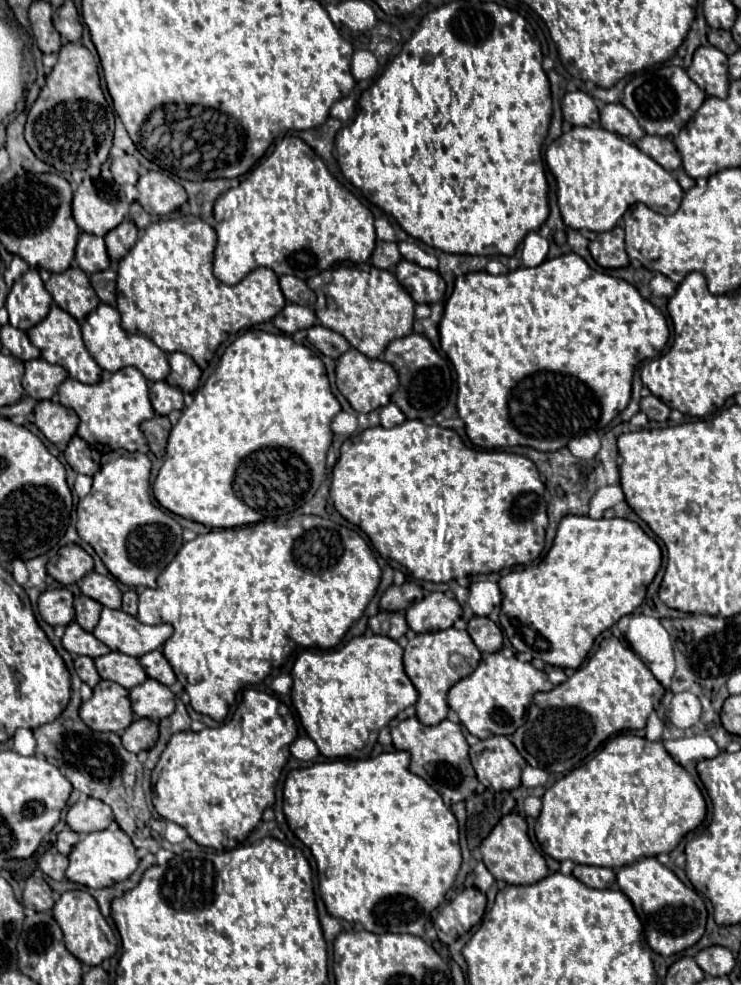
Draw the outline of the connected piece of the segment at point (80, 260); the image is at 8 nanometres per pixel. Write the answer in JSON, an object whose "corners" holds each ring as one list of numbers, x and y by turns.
{"corners":[[81,233,75,249,75,263,87,273,97,273,109,267,111,259,107,255,107,247,103,237,97,237,93,233]]}

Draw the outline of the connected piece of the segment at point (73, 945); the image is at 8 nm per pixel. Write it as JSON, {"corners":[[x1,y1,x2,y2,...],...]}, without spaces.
{"corners":[[81,889,65,891,59,897,59,901,55,903,55,907,53,907,53,917,55,917,55,921,59,923,59,927,61,927,63,935,65,935,67,949,81,963,93,967,93,965,101,965,101,961,105,961,105,959,115,955,115,951,117,951,115,935,111,931,109,923,105,921,105,917,101,915,97,901,87,891,81,891]]}

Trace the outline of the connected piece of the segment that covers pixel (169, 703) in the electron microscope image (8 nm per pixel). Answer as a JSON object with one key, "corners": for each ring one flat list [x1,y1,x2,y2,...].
{"corners":[[147,679,145,683,133,687,129,695,131,695,133,711,139,717,159,721,175,711,175,695,167,685,161,685,159,681]]}

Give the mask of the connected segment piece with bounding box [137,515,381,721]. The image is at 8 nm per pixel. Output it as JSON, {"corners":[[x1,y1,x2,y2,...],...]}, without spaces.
{"corners":[[301,515,301,517,291,517,285,521,259,521,253,525,245,525,245,527,233,527,233,529,217,529,217,531,209,531,205,535,199,535,197,539,185,543,179,553,175,555,175,559,165,567,165,571,157,577,157,587,155,589,143,589,139,593,139,615,137,619,141,623,147,625,157,625,157,623,171,623,175,627,175,633,171,635,171,639,167,639,167,645,163,649,163,655,167,657,167,661,173,665,177,679,181,681,181,685,185,687,185,691,189,693,191,699,191,707,197,713,209,715,215,721,223,721,229,713,229,705,233,705,233,697,237,691,243,689,243,685,249,683,261,683,271,669,281,667,287,657,293,653,293,649,303,647,303,649,333,649,339,645,339,641,343,639,343,635,347,633,347,629,351,627,353,621,357,621,367,603,373,599,377,587,381,581,381,569,377,565,377,559,371,551,371,547,365,543,365,539,349,527,343,527,339,523,333,523,331,519,323,519,317,515]]}

